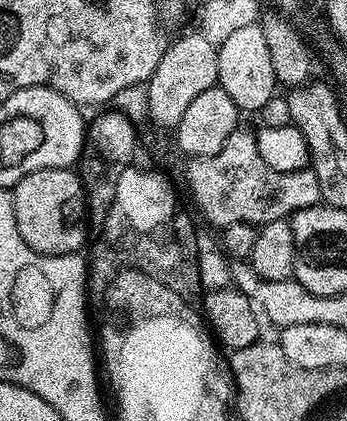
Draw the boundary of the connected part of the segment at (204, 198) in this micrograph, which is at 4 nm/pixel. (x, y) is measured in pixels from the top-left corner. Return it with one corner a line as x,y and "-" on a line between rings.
240,125
229,133
229,138
217,153
209,157
191,157
187,162
187,187
191,190
191,199
195,207
212,223
216,229
222,229
238,223
254,223
262,225
269,221
287,219
301,209
320,206
323,194
321,185
317,181
314,171
304,169
302,171
290,171
281,173
277,169
269,169
265,160
261,157
261,149
257,149
257,134
250,131
246,125

